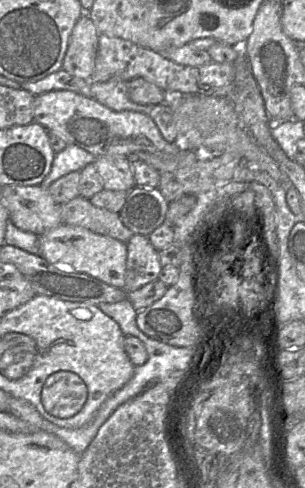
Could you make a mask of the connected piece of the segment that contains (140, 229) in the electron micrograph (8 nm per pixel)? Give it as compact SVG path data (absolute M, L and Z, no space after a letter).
M134 186L119 212L124 225L134 234L148 236L165 223L169 202L158 188Z

